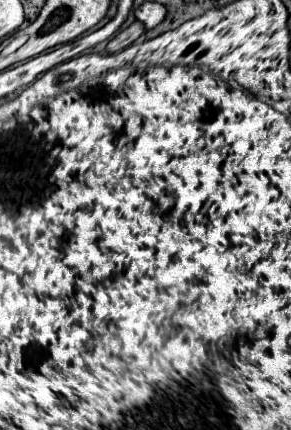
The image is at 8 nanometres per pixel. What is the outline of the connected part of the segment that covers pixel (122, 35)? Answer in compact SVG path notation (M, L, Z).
M132 22L128 28L124 28L124 30L120 30L110 42L108 42L108 46L106 46L106 52L108 54L114 54L114 52L120 52L120 50L124 50L126 46L130 46L132 42L136 42L136 38L138 36L142 36L144 34L144 28L142 28L142 24L138 24L138 22Z

